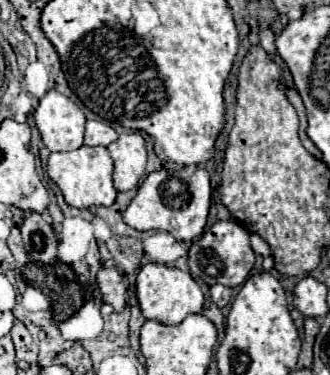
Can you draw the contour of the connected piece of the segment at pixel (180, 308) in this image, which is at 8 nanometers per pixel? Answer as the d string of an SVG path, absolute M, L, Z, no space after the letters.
M146 264L138 272L136 290L138 290L140 308L146 320L156 320L162 324L180 324L186 316L202 312L204 294L196 284L196 280L186 270L180 270L174 266L162 266L162 264Z

